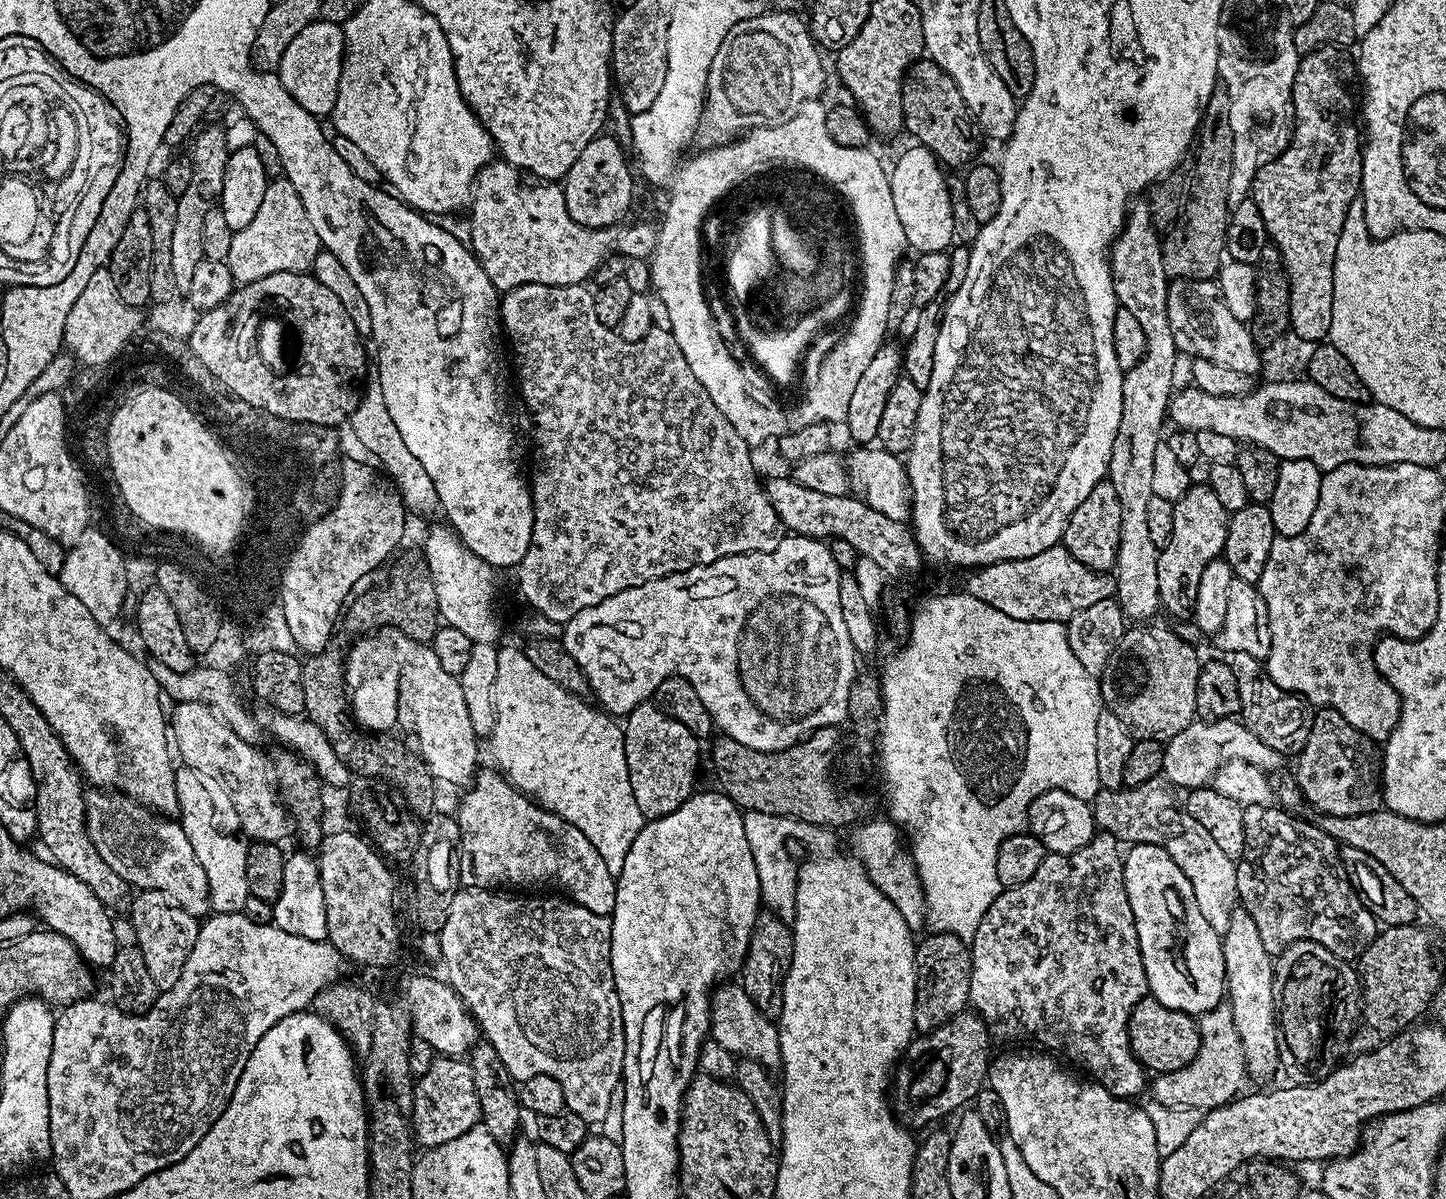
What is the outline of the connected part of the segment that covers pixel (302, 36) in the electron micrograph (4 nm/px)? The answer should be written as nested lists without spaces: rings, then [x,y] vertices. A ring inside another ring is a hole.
[[[317,18],[311,24],[307,24],[286,46],[286,54],[282,54],[282,62],[278,69],[278,75],[282,86],[306,110],[311,116],[317,118],[331,117],[334,110],[334,102],[338,98],[338,86],[340,75],[344,69],[344,30],[335,20]]]

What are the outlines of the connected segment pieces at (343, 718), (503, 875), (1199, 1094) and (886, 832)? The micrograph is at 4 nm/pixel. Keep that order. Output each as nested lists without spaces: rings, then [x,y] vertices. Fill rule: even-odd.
[[[329,646],[323,652],[316,656],[308,656],[303,661],[302,695],[306,698],[304,712],[307,719],[313,720],[322,730],[322,734],[326,734],[330,746],[334,748],[334,754],[342,758],[344,765],[353,774],[360,778],[383,782],[399,792],[400,797],[407,802],[408,809],[417,818],[433,815],[435,808],[432,807],[436,804],[438,787],[436,777],[411,747],[408,749],[402,741],[395,740],[395,735],[377,734],[354,722],[350,700],[346,695],[344,662],[345,657],[336,646]]]
[[[477,771],[467,789],[469,792],[460,800],[460,809],[454,812],[460,823],[459,883],[466,888],[489,890],[536,890],[539,884],[545,884],[548,887],[545,889],[563,894],[573,904],[586,906],[587,911],[611,916],[616,897],[616,877],[606,870],[606,862],[602,862],[602,854],[598,854],[590,838],[586,838],[578,826],[548,812],[524,793],[517,792],[499,771],[491,771]]]
[[[1221,1002],[1217,1008],[1199,1017],[1200,1045],[1198,1054],[1182,1070],[1161,1072],[1151,1081],[1150,1092],[1156,1095],[1155,1103],[1161,1108],[1180,1110],[1193,1108],[1196,1114],[1203,1114],[1212,1108],[1228,1104],[1241,1095],[1246,1069],[1242,1054],[1242,1038],[1238,1038],[1238,1026],[1234,1026],[1232,1007]]]
[[[883,819],[876,820],[861,830],[859,859],[867,870],[868,877],[874,882],[874,886],[878,886],[878,890],[882,890],[882,894],[890,898],[894,906],[898,906],[902,918],[906,918],[909,926],[914,930],[920,930],[920,927],[923,929],[926,924],[926,909],[924,891],[916,873],[916,863],[912,861],[911,851],[902,843],[901,829],[897,828],[891,819]]]

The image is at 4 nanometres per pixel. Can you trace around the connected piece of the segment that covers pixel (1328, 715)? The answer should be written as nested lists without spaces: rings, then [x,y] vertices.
[[[1321,707],[1313,715],[1310,738],[1306,738],[1306,746],[1295,764],[1296,785],[1303,799],[1317,808],[1317,813],[1350,816],[1381,807],[1382,780],[1378,775],[1377,745],[1362,734],[1362,730],[1350,726],[1350,722],[1333,708]]]

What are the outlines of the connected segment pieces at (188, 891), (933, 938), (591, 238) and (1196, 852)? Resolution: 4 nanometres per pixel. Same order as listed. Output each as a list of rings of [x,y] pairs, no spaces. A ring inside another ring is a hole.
[[[92,790],[86,796],[88,837],[94,842],[102,862],[133,889],[166,890],[186,914],[197,918],[209,915],[206,870],[190,846],[184,828],[175,819],[154,812],[115,790]]]
[[[948,933],[928,934],[916,945],[916,997],[914,1022],[916,1032],[927,1034],[938,1030],[969,1007],[972,953],[965,941]]]
[[[493,162],[476,175],[476,183],[472,185],[470,211],[466,216],[470,224],[470,247],[482,270],[486,270],[486,278],[490,278],[500,294],[527,284],[584,284],[587,276],[589,279],[595,273],[596,267],[613,255],[619,227],[587,228],[574,222],[574,218],[570,218],[570,210],[566,210],[564,190],[559,183],[536,182],[531,188],[520,181],[519,175],[521,173],[507,162]]]
[[[1188,820],[1185,828],[1175,836],[1169,835],[1166,847],[1170,858],[1190,878],[1190,886],[1194,890],[1194,902],[1198,910],[1202,910],[1202,918],[1214,926],[1214,930],[1223,934],[1230,926],[1230,914],[1236,895],[1236,865],[1237,861],[1231,860],[1224,851],[1214,843],[1214,838],[1198,822]]]

